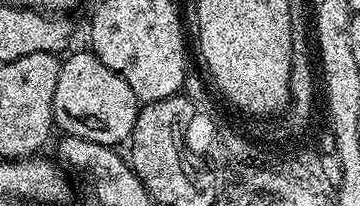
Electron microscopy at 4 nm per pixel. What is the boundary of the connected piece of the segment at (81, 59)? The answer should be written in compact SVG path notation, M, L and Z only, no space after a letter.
M92 50L77 51L74 55L66 54L61 59L59 81L55 81L55 97L53 98L53 121L56 130L65 135L83 137L87 141L95 141L104 147L116 148L128 140L135 129L135 121L139 110L139 100L132 91L131 85L123 76L108 68Z

